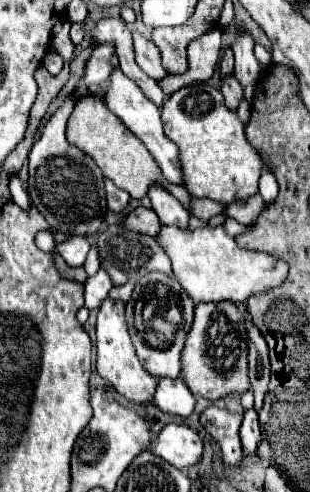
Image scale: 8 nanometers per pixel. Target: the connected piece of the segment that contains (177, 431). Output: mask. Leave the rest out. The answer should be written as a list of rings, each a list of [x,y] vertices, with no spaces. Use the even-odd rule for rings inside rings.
[[[168,423],[156,443],[152,445],[152,453],[168,461],[170,465],[178,469],[186,469],[196,465],[202,459],[202,449],[204,443],[198,437],[198,433],[186,425],[176,425]]]

